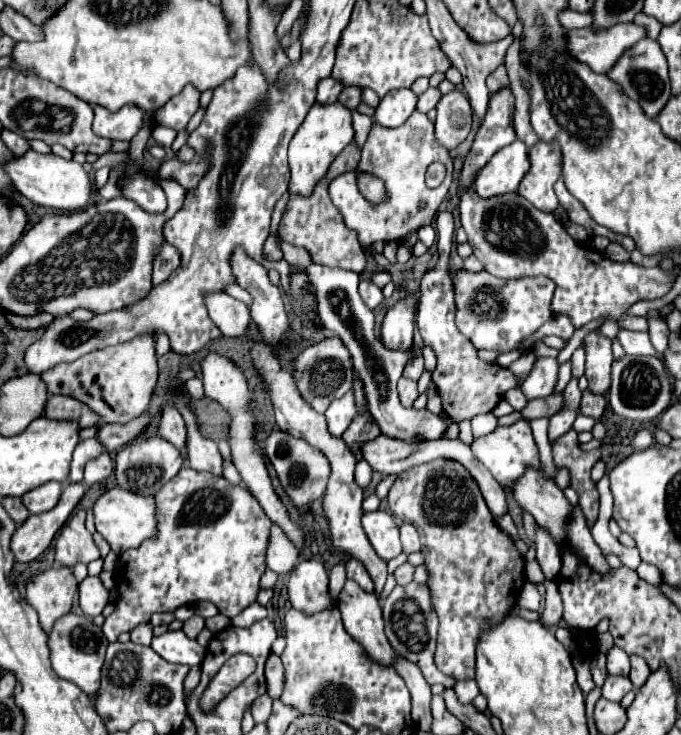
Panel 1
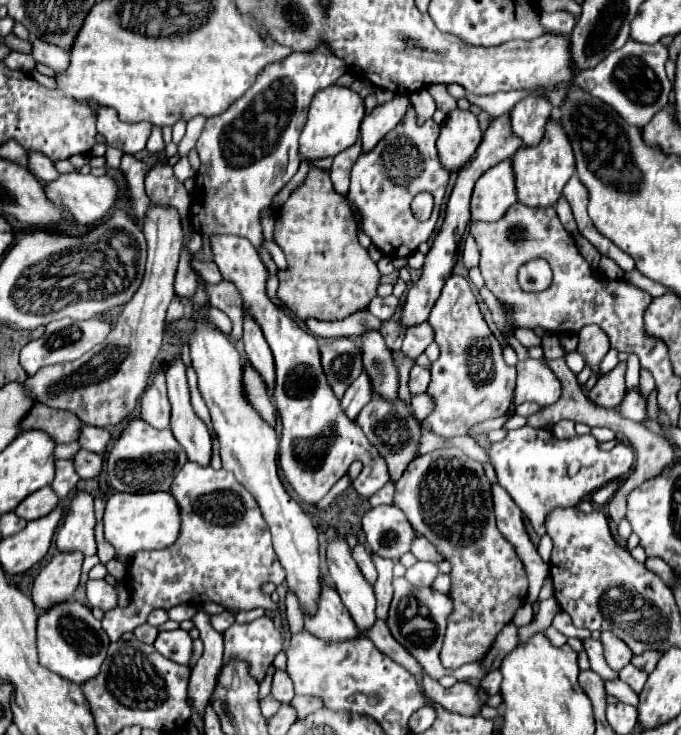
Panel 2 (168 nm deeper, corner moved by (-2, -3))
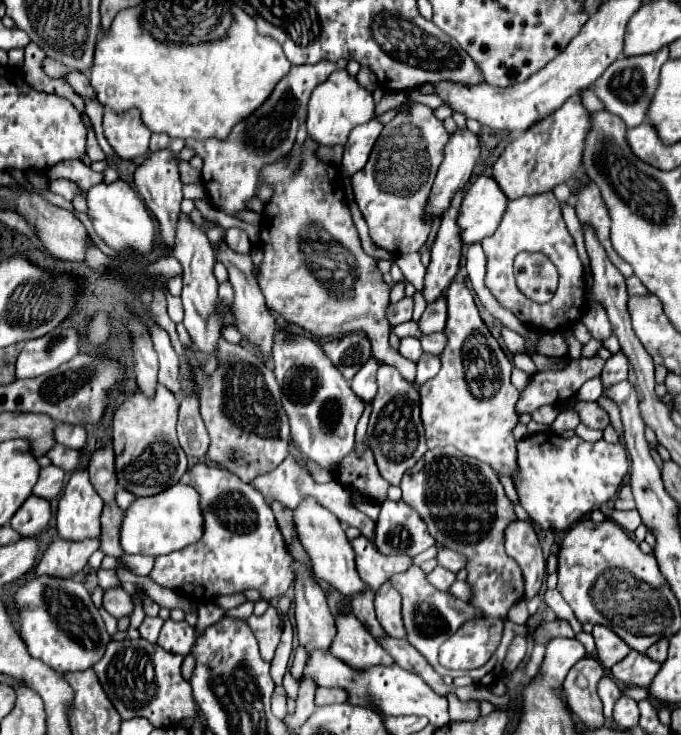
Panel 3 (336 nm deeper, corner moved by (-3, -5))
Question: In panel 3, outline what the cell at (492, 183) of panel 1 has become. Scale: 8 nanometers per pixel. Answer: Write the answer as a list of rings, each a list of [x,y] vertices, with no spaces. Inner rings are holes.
[[[485,171],[465,193],[459,211],[457,223],[461,227],[463,243],[477,243],[497,231],[505,209],[507,195],[501,191],[499,183],[489,175],[489,171]]]

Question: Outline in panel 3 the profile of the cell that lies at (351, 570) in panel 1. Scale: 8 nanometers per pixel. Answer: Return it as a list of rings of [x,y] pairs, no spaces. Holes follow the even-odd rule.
[[[363,535],[353,539],[351,545],[355,549],[357,571],[361,573],[365,585],[369,585],[369,589],[373,591],[377,591],[395,573],[403,573],[411,567],[411,557],[385,557],[377,553],[373,541]]]

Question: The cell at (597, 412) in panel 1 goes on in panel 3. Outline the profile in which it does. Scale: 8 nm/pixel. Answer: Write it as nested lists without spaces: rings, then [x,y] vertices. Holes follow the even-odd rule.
[[[615,353],[611,359],[607,359],[605,367],[603,367],[603,373],[601,373],[601,381],[603,381],[603,387],[613,387],[621,381],[627,379],[627,371],[629,371],[629,363],[627,363],[627,357],[623,353]]]

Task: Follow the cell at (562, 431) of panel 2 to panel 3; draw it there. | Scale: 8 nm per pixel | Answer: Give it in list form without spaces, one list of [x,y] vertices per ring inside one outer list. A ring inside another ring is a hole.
[[[561,411],[559,417],[553,421],[551,429],[553,429],[555,433],[563,433],[563,431],[567,431],[567,429],[575,429],[577,425],[579,425],[577,413],[573,413],[573,411]]]

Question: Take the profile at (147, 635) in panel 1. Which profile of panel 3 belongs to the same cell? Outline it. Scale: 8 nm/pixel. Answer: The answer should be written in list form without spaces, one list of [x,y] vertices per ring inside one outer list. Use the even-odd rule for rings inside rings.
[[[145,617],[145,621],[139,627],[139,633],[149,643],[157,643],[157,637],[159,637],[161,627],[163,627],[163,619],[161,617]]]

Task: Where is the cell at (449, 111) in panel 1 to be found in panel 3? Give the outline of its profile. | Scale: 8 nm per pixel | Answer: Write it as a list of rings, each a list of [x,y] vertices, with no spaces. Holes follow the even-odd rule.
[[[467,127],[457,129],[449,137],[443,163],[433,185],[433,197],[429,197],[429,213],[433,213],[433,217],[441,215],[449,207],[455,191],[459,191],[469,181],[479,155],[479,135],[471,133]]]

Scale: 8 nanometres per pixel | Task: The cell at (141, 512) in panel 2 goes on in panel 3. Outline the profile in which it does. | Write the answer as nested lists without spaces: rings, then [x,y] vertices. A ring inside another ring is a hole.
[[[173,485],[153,497],[137,497],[123,513],[121,547],[125,553],[137,555],[167,555],[201,537],[201,511],[197,505],[197,491],[189,485]]]

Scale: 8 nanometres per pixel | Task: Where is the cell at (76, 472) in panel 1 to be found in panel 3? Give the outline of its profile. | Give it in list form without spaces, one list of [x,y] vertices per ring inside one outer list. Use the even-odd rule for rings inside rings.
[[[49,465],[49,467],[41,469],[41,477],[39,477],[37,485],[33,487],[33,493],[51,501],[51,499],[59,497],[63,485],[65,485],[65,471],[61,467]]]

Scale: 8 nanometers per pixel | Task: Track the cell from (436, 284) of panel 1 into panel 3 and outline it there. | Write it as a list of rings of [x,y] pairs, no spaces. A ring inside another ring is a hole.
[[[453,281],[445,299],[447,345],[441,353],[441,371],[419,387],[427,447],[455,445],[461,453],[491,465],[497,473],[511,475],[517,455],[511,429],[517,425],[515,403],[519,397],[519,391],[511,383],[513,363],[489,333],[465,283]]]

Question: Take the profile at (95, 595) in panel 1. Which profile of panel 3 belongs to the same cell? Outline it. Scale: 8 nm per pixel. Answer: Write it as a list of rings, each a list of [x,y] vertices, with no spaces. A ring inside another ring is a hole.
[[[113,587],[113,589],[105,589],[103,593],[103,607],[105,611],[109,611],[115,619],[121,619],[125,615],[129,615],[133,611],[133,603],[129,593],[125,593],[121,587]]]

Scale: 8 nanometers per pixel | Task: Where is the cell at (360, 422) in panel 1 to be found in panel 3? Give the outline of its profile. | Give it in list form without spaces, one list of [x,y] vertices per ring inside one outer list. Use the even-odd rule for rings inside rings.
[[[379,365],[377,371],[377,397],[371,401],[371,417],[367,427],[367,441],[375,455],[379,473],[383,479],[387,479],[391,485],[399,485],[401,477],[407,469],[415,465],[427,451],[423,425],[419,417],[419,397],[417,387],[405,381],[393,365]]]

